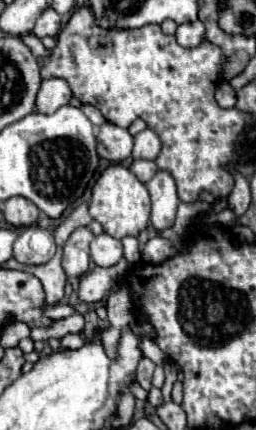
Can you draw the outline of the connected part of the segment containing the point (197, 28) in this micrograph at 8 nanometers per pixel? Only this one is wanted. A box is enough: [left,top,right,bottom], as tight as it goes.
[175,20,205,48]

